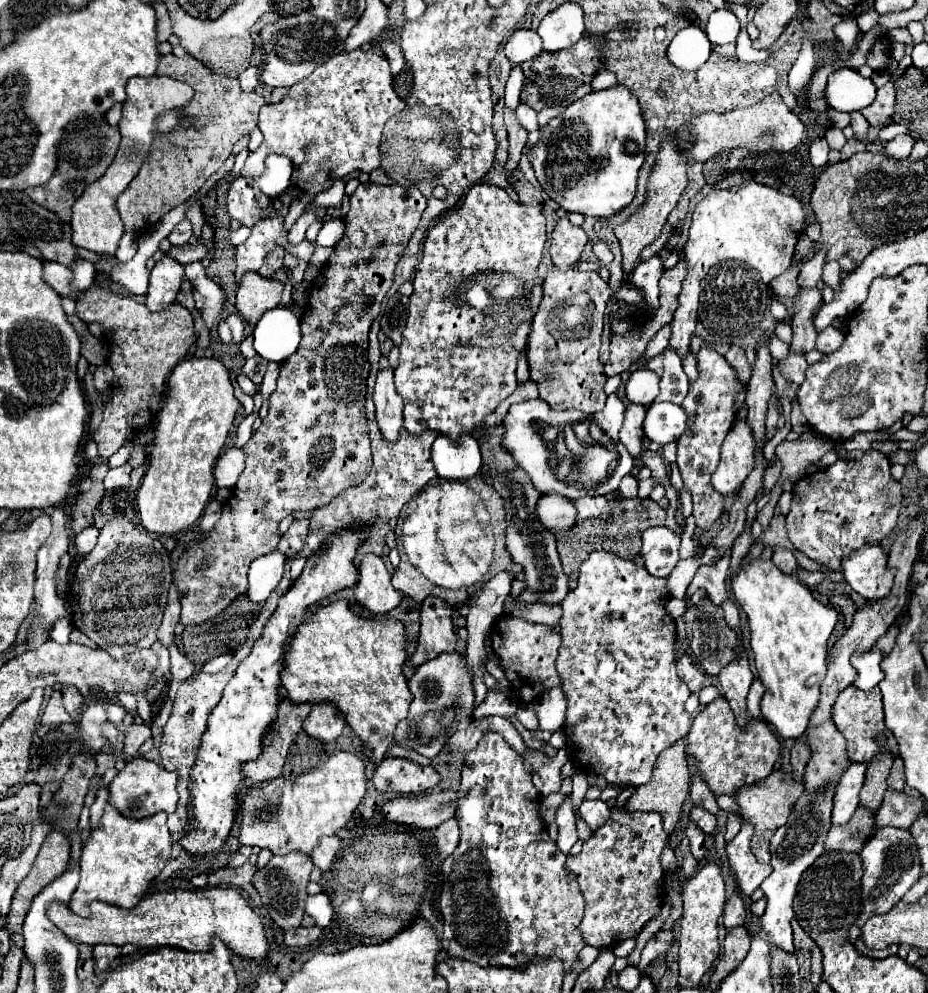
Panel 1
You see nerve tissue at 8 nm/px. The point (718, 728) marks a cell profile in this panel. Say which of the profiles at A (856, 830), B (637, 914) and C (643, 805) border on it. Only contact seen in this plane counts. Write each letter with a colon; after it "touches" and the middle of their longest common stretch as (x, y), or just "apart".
A: apart
B: apart
C: touches (687, 752)

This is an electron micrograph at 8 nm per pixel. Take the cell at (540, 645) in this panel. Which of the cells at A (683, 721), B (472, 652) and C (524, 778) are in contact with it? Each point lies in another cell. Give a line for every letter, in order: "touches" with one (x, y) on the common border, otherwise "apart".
A: touches (556, 659)
B: touches (493, 624)
C: apart

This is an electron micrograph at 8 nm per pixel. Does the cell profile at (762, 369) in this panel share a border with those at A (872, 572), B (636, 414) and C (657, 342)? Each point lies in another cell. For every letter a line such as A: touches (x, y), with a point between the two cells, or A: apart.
A: apart
B: apart
C: apart

